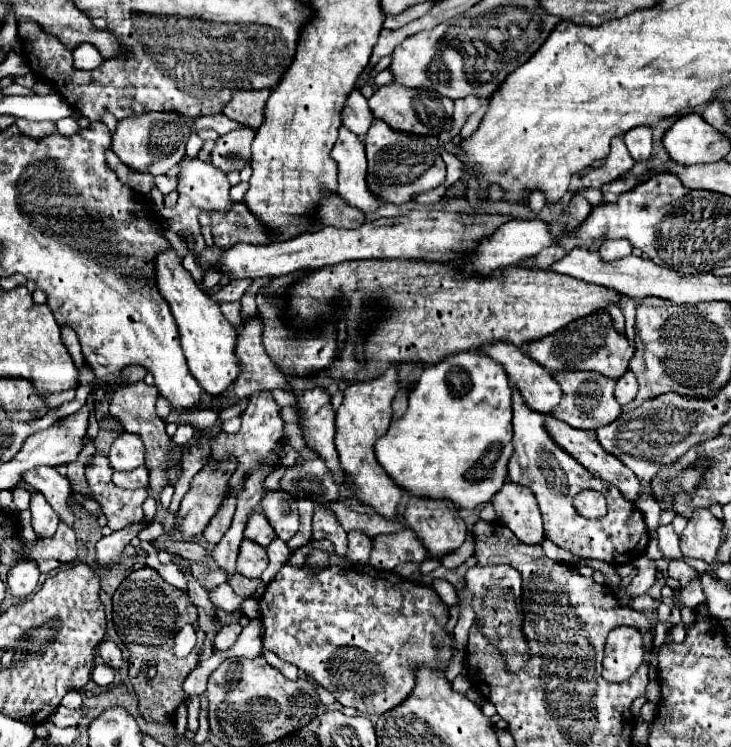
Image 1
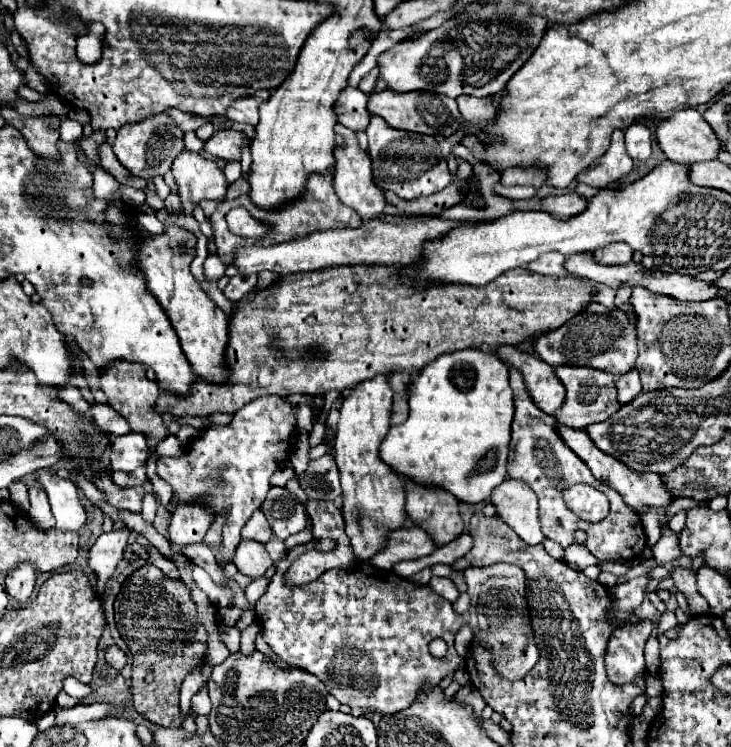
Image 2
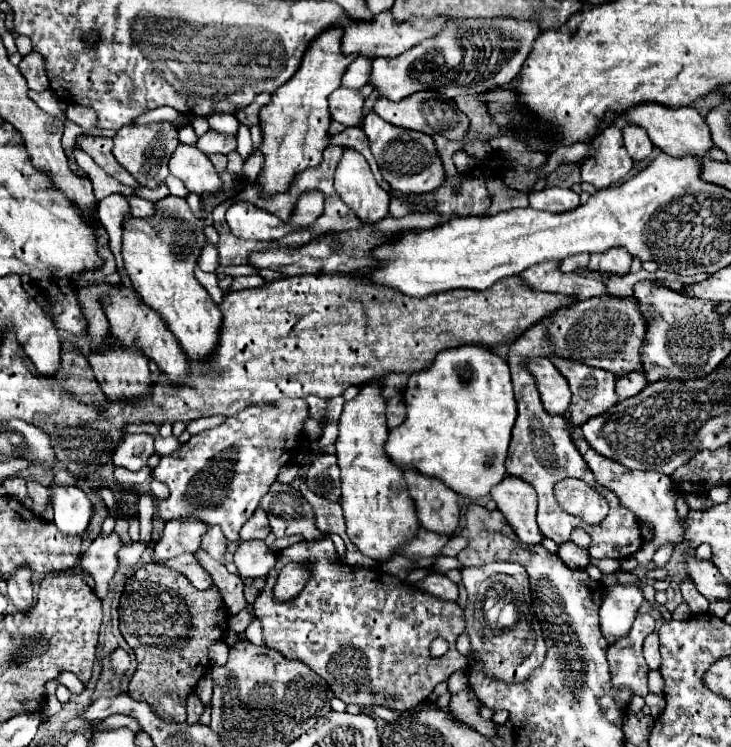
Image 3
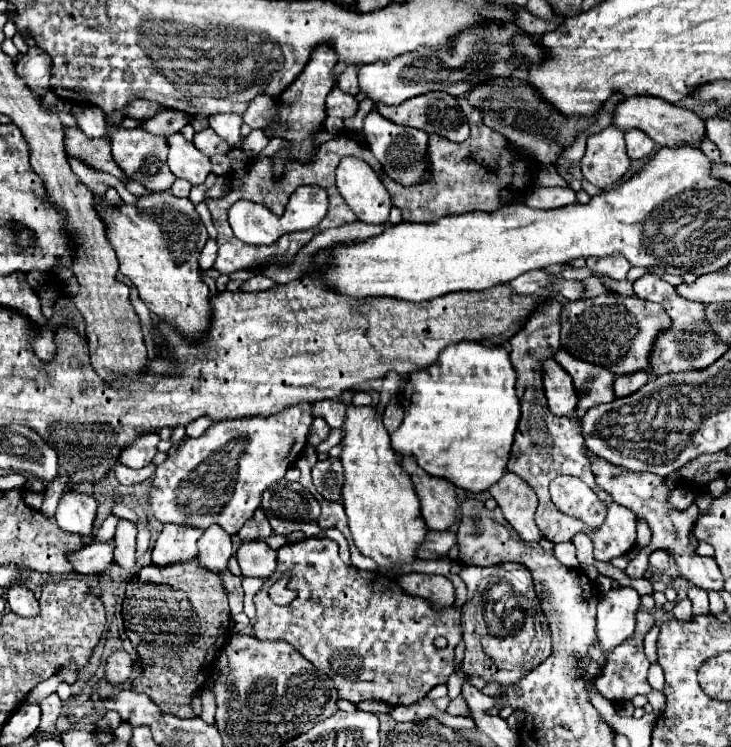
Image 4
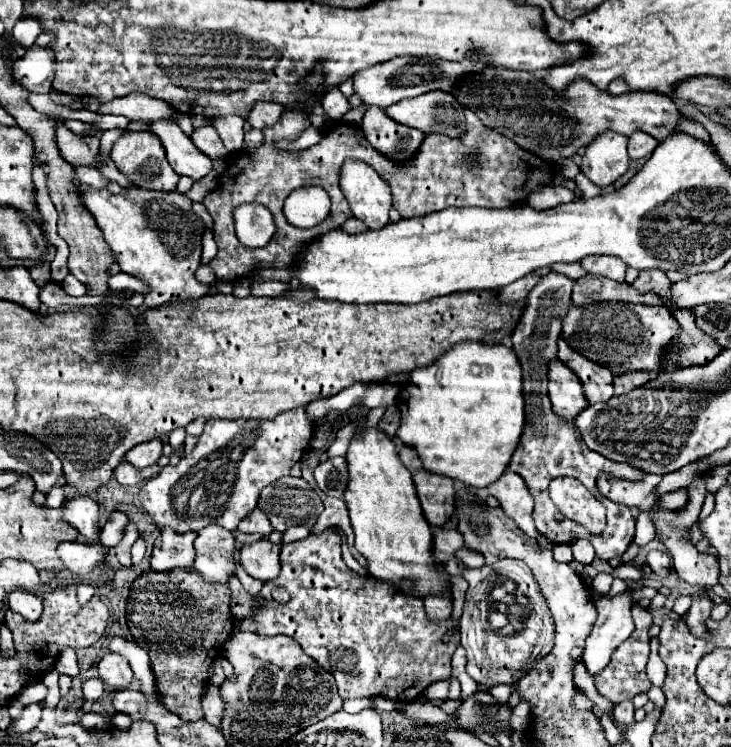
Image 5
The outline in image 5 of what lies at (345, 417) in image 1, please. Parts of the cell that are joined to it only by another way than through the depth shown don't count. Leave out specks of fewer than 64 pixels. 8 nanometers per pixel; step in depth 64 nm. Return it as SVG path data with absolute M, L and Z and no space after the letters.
M358 416L356 434L344 456L350 474L344 502L356 536L354 548L368 560L368 572L374 578L394 586L398 586L400 580L410 578L414 582L412 596L418 598L424 598L426 594L442 594L450 590L448 574L438 572L434 566L432 528L420 510L412 476L400 462L392 438L378 428L366 428L364 422L366 416Z

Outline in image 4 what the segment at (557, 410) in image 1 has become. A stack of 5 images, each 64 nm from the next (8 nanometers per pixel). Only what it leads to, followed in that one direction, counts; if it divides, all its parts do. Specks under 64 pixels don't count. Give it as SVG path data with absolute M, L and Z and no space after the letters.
M562 348L554 354L554 360L572 376L572 382L574 382L574 388L578 394L578 408L576 408L578 420L584 418L584 414L592 406L616 400L614 374L610 370L600 368L596 364L588 364L584 360L578 360Z

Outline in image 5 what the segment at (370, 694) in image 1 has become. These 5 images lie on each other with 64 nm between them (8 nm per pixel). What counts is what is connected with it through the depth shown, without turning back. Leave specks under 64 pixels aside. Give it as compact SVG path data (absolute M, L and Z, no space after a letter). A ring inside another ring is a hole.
M324 530L322 534L310 534L308 538L304 540L298 540L298 542L292 542L292 544L282 544L280 548L280 576L272 582L266 582L262 592L260 592L260 602L258 602L258 612L256 612L256 634L260 636L278 636L278 634L286 634L290 636L292 640L296 640L300 644L300 648L318 662L318 666L322 666L324 670L332 672L334 680L336 680L336 686L338 686L338 692L342 696L342 700L348 700L348 698L374 698L374 696L384 696L384 698L390 698L390 700L398 700L398 702L412 702L416 698L422 696L422 692L432 684L432 682L438 682L438 680L448 680L452 676L452 670L450 670L450 658L456 650L456 646L460 644L460 634L458 634L458 622L454 622L452 618L444 620L444 622L432 622L428 620L426 616L426 610L424 610L424 602L420 598L412 598L412 596L406 596L402 594L396 586L388 584L388 582L380 582L372 576L360 576L356 574L354 570L350 570L344 560L342 560L342 554L340 554L340 546L342 546L342 538L334 532L334 530ZM270 588L286 588L290 594L292 594L292 600L288 604L278 604L270 598ZM454 622L454 630L452 630L452 638L448 644L442 642L442 636L448 632L448 624Z

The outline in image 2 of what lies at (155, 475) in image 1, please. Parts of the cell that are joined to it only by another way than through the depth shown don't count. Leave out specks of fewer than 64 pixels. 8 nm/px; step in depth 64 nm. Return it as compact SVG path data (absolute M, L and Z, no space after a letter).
M114 362L110 368L100 370L100 386L108 396L108 404L126 418L126 422L130 424L130 430L140 432L148 438L148 448L150 452L156 452L156 446L168 436L168 430L164 428L162 416L158 412L154 412L156 406L156 398L160 394L160 388L154 380L146 378L144 366L138 362Z

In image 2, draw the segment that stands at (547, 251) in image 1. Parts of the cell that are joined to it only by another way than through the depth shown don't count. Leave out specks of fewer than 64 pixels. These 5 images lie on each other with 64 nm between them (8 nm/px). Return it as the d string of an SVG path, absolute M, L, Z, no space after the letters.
M542 254L540 258L536 258L536 262L532 262L532 266L528 266L528 270L538 272L538 274L548 274L548 276L572 276L564 270L564 256L560 254Z

